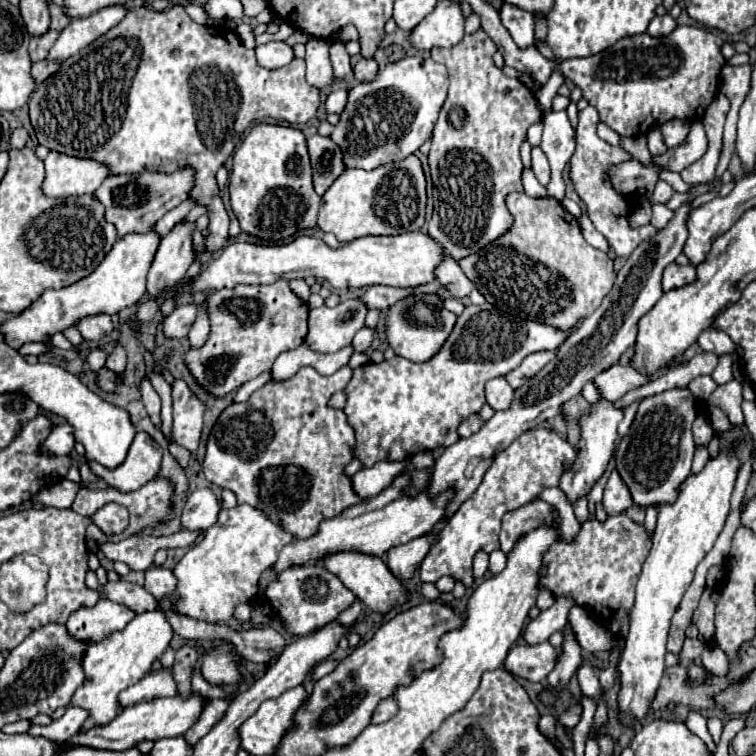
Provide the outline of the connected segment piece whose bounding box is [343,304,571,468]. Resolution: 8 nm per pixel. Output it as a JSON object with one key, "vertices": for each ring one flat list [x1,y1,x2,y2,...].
{"vertices":[[467,306,463,314,457,318,453,332,441,346,441,350,435,354,435,358,415,364,405,358,393,356,393,360,383,360,379,364,367,362,353,370,351,382,345,386,345,416,351,428,355,430,355,458,361,460,363,468,371,468,381,460,387,462,401,462,413,454,435,450,435,448,447,448,459,440,457,426,463,418,477,414,481,406,485,404,483,386,487,380,505,376,513,368,521,364,521,360,533,352,539,350,557,350,563,340,569,336,571,330,561,332,553,326,521,320,517,316,501,316,501,312,491,306]]}

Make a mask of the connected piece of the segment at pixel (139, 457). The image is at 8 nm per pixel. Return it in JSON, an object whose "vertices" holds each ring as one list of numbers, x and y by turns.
{"vertices":[[137,432,127,452,127,458,121,466,109,470,99,462,89,460,89,468,97,478,105,480,111,488,119,492,133,492,157,476,159,462,161,448,145,432]]}

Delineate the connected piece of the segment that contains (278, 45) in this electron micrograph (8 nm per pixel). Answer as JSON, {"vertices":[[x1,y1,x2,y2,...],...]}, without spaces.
{"vertices":[[269,42,255,48,255,56,259,66,267,70,275,70,281,66,287,66,293,60,293,50,285,42]]}

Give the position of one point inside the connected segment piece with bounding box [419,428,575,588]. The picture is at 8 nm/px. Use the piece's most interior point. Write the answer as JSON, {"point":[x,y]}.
{"point":[535,460]}

